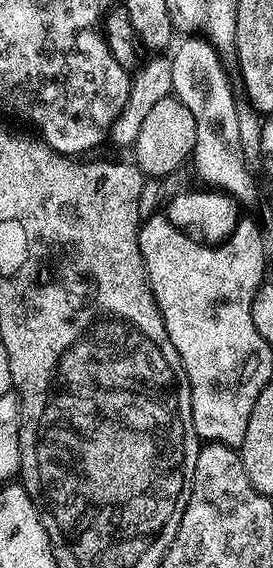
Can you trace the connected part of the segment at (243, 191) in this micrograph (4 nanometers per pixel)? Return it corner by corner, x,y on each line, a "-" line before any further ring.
187,38
170,57
173,70
171,90
174,96
193,114
197,122
197,142
193,153
195,172
204,180
204,185
227,193
240,205
246,206
255,196
255,180
251,177
252,169
241,150
241,138
237,131
237,112
235,96
225,76
221,57
211,44
202,38

